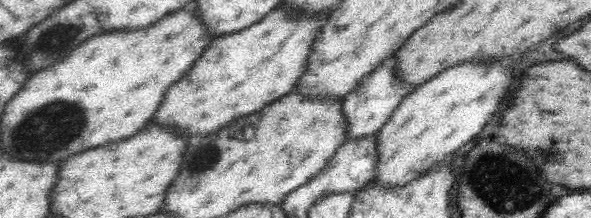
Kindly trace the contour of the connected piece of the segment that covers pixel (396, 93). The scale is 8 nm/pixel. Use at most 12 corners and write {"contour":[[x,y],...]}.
{"contour":[[378,65],[342,98],[347,138],[376,135],[411,85]]}

